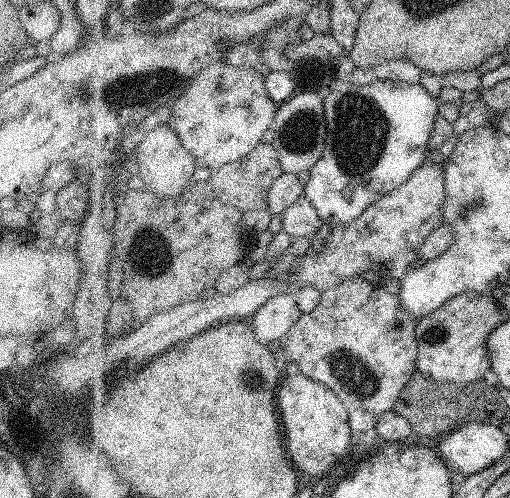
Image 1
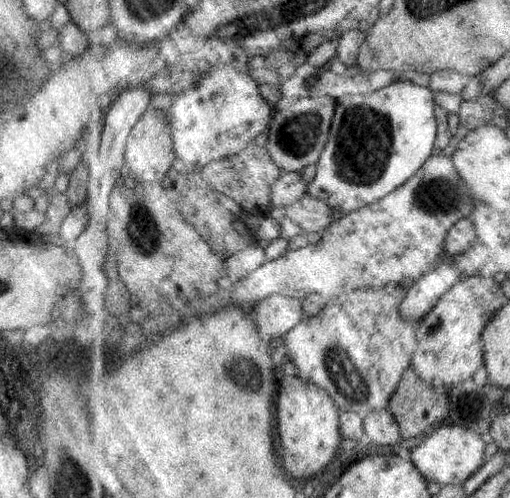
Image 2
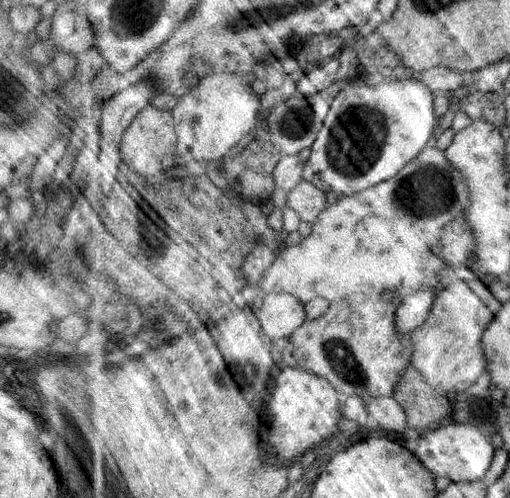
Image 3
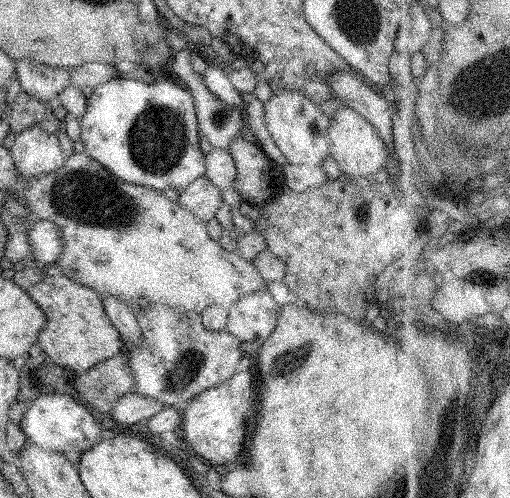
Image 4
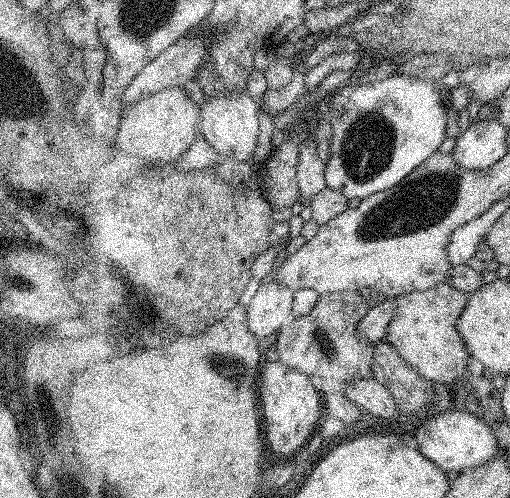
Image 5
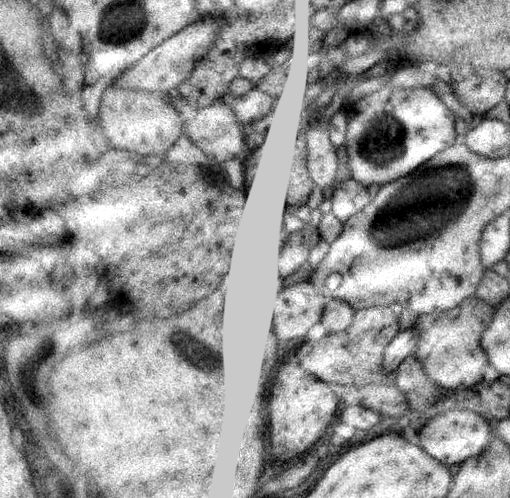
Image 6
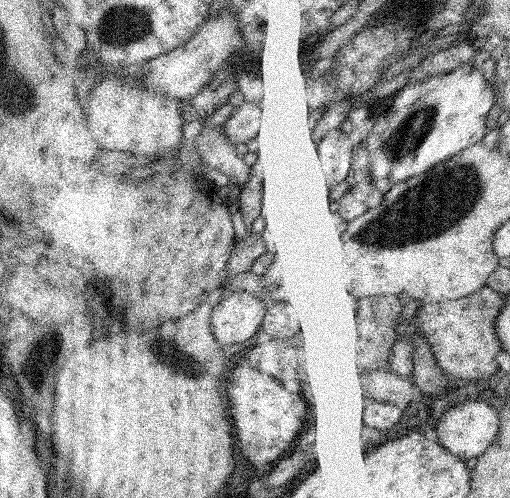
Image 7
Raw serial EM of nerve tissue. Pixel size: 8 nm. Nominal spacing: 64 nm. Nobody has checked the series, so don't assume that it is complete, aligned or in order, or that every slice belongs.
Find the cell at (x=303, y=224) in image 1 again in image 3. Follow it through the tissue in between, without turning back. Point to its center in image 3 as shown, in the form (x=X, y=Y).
(x=308, y=200)

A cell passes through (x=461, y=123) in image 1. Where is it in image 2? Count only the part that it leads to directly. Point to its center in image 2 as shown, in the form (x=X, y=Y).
(x=474, y=112)

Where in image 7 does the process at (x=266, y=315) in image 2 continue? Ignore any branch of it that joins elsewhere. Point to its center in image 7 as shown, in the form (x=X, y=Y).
(x=236, y=319)

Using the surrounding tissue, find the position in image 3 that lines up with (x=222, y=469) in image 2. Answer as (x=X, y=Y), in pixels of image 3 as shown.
(x=205, y=473)

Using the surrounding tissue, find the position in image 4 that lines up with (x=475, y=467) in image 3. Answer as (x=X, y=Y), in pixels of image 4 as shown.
(x=35, y=437)

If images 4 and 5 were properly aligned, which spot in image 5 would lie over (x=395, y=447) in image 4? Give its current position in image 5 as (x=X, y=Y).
(x=116, y=459)

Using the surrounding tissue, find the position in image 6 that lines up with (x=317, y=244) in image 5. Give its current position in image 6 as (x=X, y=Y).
(x=342, y=247)

